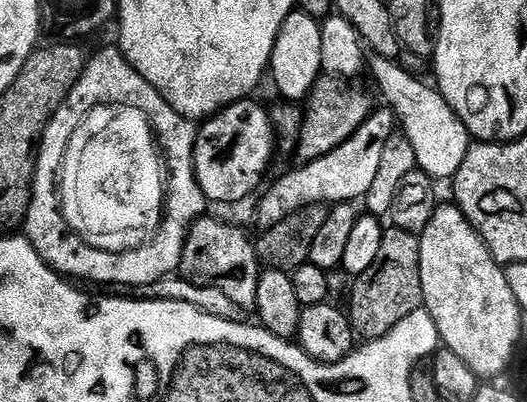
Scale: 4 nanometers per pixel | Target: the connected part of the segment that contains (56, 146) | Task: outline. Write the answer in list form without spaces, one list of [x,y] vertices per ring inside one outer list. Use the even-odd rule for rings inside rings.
[[[111,44],[103,50],[89,55],[80,80],[70,90],[66,103],[52,116],[48,128],[42,133],[38,157],[34,168],[34,188],[28,204],[24,223],[24,236],[32,248],[52,270],[70,280],[83,278],[86,282],[99,282],[102,286],[147,286],[161,278],[171,277],[182,265],[184,244],[190,236],[190,228],[207,213],[208,203],[194,171],[194,145],[198,126],[186,118],[128,60],[117,45]],[[97,106],[127,106],[136,108],[150,122],[156,145],[164,159],[164,213],[158,233],[137,250],[126,250],[123,254],[109,254],[94,250],[83,242],[79,234],[73,234],[70,225],[62,219],[60,201],[60,175],[62,161],[66,155],[66,143],[76,128]]]

